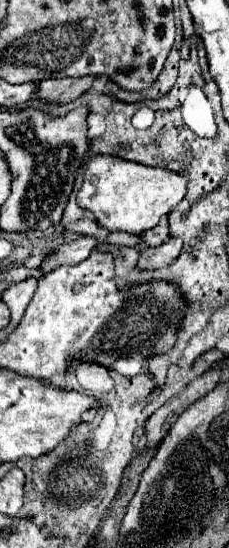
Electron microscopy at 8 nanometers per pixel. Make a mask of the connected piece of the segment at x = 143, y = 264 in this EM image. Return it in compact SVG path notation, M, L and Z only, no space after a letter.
M171 237L169 241L165 241L159 247L149 247L141 253L139 257L139 267L141 269L153 269L153 267L163 267L169 265L171 261L177 259L177 255L183 249L183 239L181 237Z

